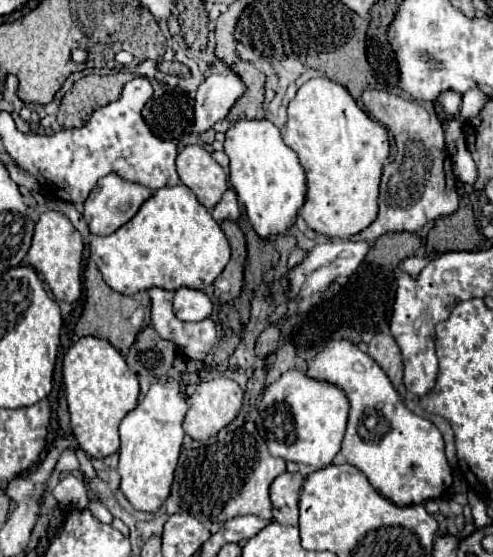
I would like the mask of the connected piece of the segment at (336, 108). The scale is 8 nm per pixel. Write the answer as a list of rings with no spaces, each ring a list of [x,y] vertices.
[[[320,77],[304,83],[290,101],[284,143],[298,155],[308,177],[308,197],[300,209],[308,227],[330,239],[350,239],[368,229],[378,217],[380,177],[390,157],[388,129],[370,119],[344,85]]]

